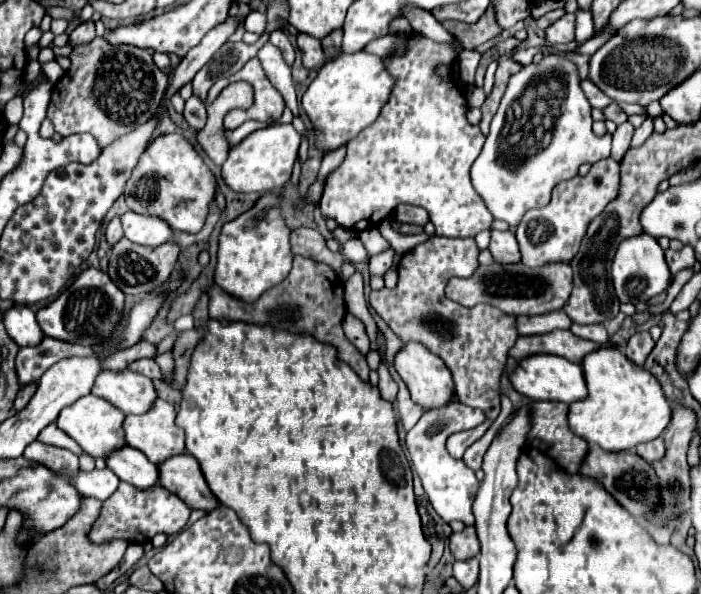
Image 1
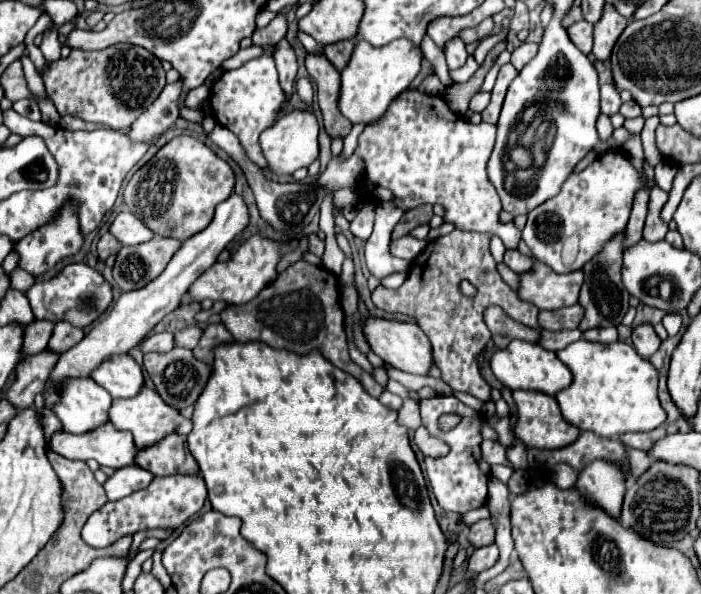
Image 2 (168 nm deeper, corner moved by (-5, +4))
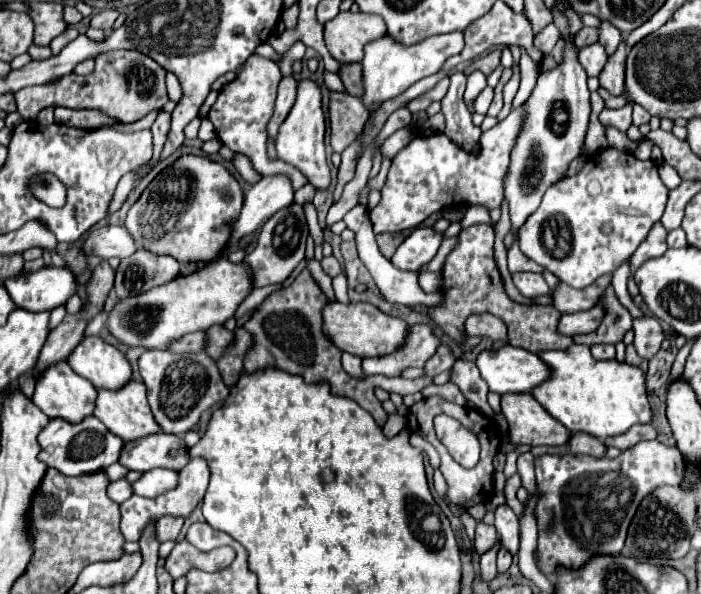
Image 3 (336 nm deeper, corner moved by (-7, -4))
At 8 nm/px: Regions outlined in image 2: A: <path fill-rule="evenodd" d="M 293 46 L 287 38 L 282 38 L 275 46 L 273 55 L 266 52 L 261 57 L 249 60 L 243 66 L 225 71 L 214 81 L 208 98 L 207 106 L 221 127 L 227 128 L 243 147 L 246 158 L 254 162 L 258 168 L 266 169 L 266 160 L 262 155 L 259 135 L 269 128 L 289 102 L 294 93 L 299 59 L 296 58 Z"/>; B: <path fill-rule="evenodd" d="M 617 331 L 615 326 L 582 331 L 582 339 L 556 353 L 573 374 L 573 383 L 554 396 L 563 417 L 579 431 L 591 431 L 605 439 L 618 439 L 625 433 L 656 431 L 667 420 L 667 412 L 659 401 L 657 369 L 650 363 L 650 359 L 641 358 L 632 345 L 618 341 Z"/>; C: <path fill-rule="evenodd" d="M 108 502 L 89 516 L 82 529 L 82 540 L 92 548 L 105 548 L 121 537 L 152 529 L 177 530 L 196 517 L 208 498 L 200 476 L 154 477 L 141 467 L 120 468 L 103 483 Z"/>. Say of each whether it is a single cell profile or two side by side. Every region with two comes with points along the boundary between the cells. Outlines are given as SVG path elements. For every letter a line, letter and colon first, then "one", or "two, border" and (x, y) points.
A: two, border (273, 55), (272, 58), (277, 70), (279, 85), (288, 98)
B: two, border (582, 339), (602, 343), (618, 341)
C: two, border (154, 477), (141, 489), (136, 489), (119, 499), (108, 501)

